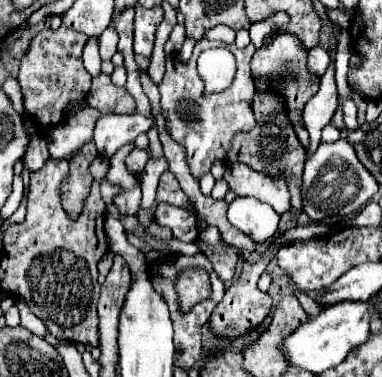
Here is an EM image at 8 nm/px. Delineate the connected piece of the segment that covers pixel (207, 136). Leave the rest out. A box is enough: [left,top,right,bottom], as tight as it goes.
[159,41,255,177]

